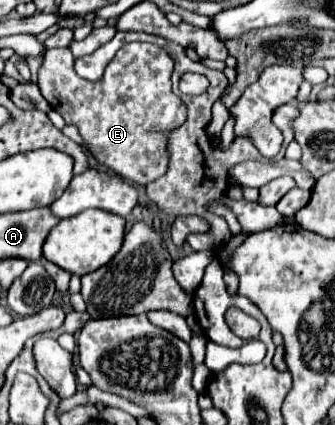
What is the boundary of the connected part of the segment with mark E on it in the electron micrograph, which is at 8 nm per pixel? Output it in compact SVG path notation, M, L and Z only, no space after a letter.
M130 42L124 44L110 60L104 72L104 80L100 84L92 84L74 72L74 56L69 47L54 48L46 50L44 54L44 60L38 70L38 88L42 96L50 102L50 106L64 116L66 124L74 124L80 130L84 142L88 142L90 146L90 152L102 166L114 170L116 174L132 182L150 184L168 170L166 132L182 124L186 118L186 106L172 92L172 66L172 58L162 48L146 42Z

